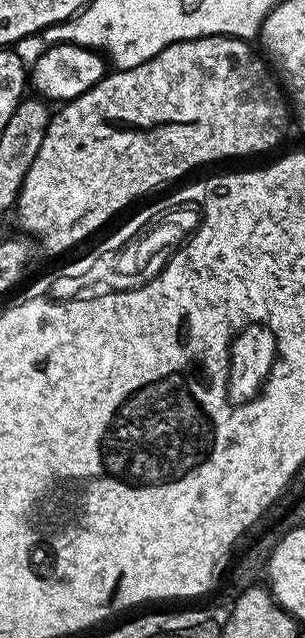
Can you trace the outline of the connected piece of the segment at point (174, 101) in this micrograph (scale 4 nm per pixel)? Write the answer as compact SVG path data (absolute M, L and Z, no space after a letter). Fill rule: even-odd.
M227 34L177 42L136 68L107 73L90 90L59 105L18 193L16 215L23 230L19 231L38 241L48 253L58 254L96 233L113 214L120 213L141 194L165 182L177 183L182 180L177 178L205 162L272 149L286 134L288 102L276 78L274 83L263 55L250 46L247 39Z

